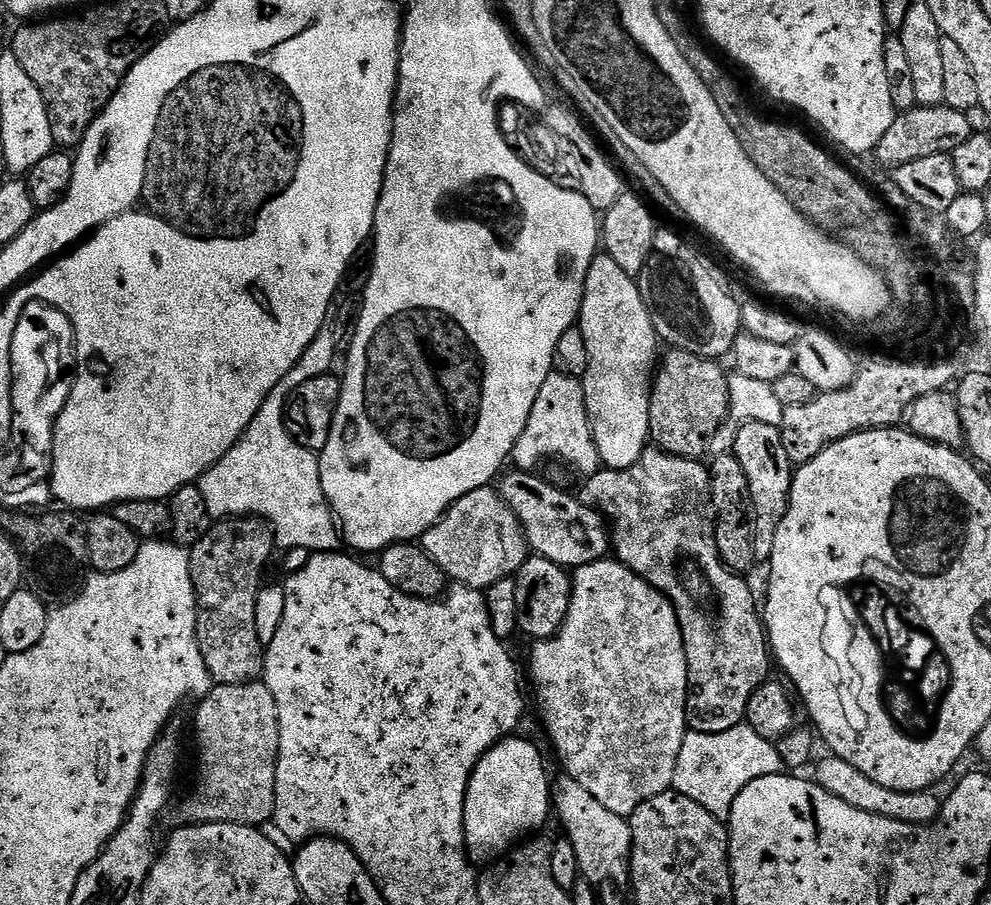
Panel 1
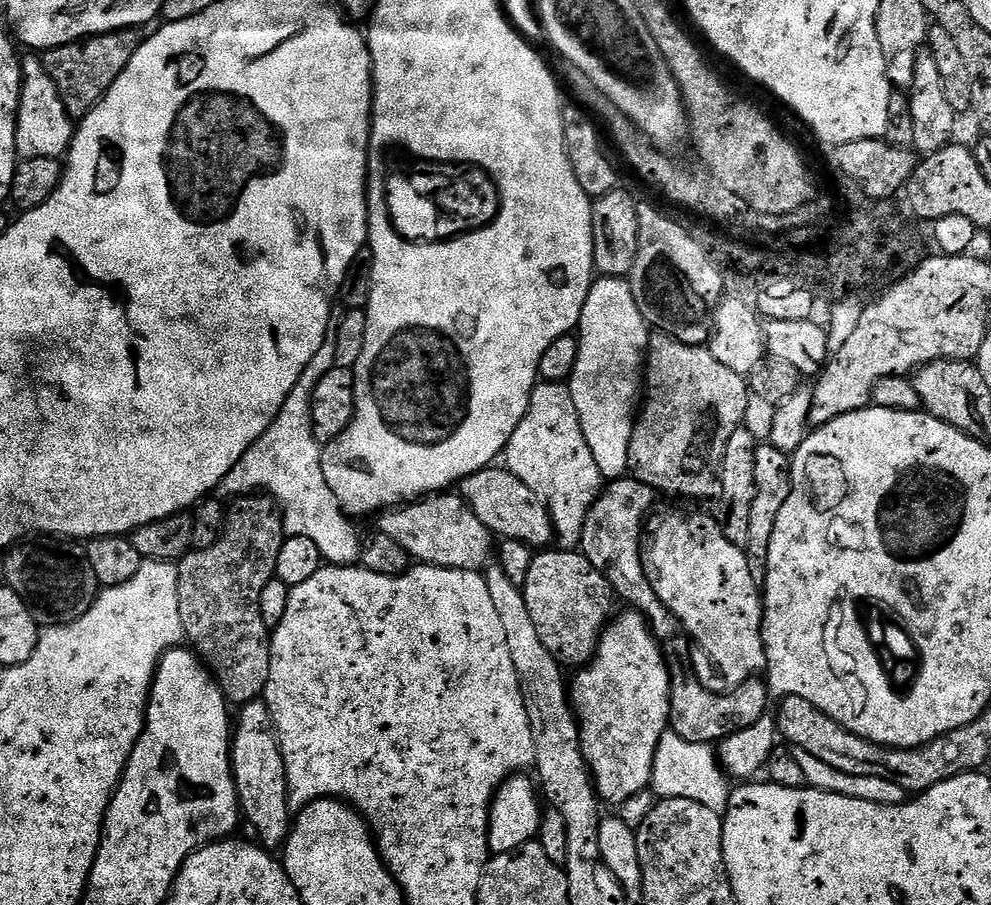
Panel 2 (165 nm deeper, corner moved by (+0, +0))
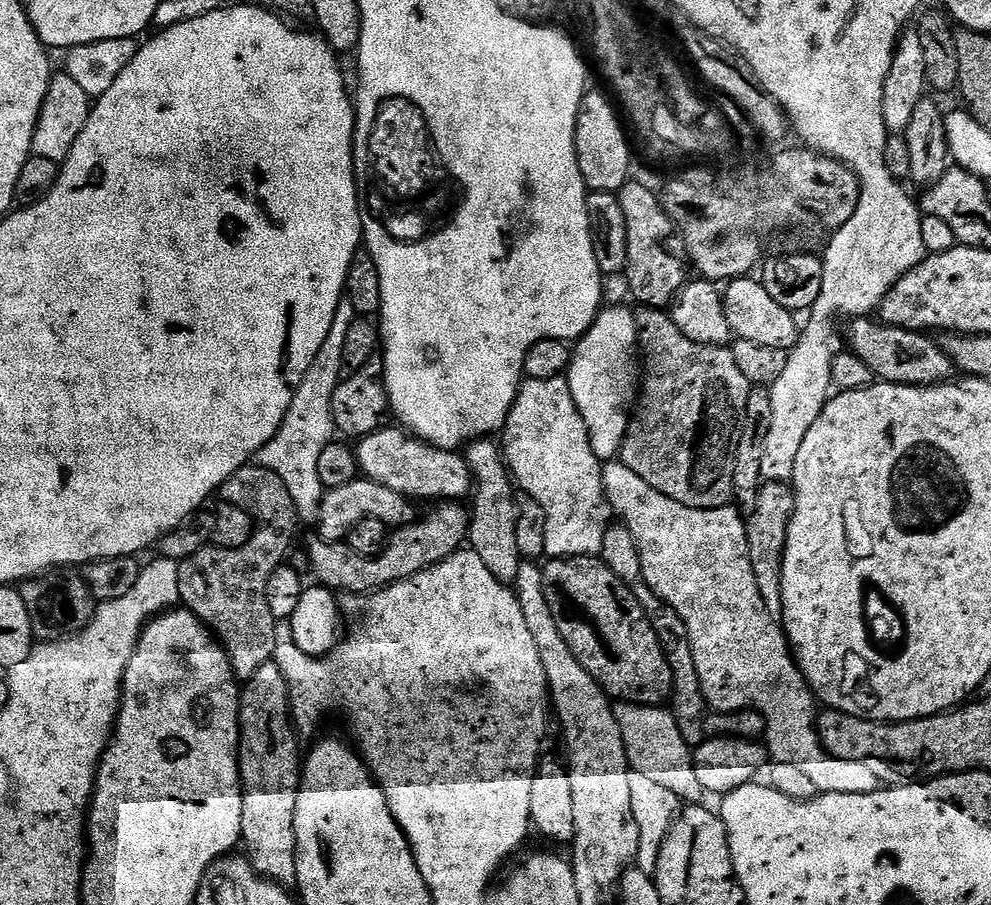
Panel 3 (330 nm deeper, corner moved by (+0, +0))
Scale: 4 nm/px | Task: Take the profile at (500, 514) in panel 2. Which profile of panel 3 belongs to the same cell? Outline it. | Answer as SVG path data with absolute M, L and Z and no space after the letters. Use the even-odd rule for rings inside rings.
M385 426L364 437L355 445L354 455L363 479L378 482L378 486L386 486L417 501L460 502L474 488L472 472L459 451L425 444L399 426Z

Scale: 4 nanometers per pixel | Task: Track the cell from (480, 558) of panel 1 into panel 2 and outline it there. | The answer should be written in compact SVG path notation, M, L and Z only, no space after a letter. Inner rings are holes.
M433 494L408 502L395 510L379 513L378 520L379 532L394 538L394 542L398 542L398 546L402 546L402 550L406 550L413 561L421 564L480 572L489 563L487 560L494 556L492 532L484 525L482 518L478 518L478 514L474 514L474 510L470 510L470 506L456 494Z

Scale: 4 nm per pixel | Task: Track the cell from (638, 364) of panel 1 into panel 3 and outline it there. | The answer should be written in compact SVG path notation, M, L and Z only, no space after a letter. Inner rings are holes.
M608 307L599 312L587 332L575 341L566 375L570 394L574 394L582 422L586 422L594 454L601 462L615 461L620 455L620 447L642 383L636 312L628 308Z

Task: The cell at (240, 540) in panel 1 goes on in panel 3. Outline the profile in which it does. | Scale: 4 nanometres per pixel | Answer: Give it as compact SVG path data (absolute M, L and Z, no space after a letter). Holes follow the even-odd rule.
M249 462L243 468L239 468L220 487L218 496L223 503L233 504L246 510L246 514L252 516L255 528L250 541L238 550L219 548L210 544L190 558L179 561L180 604L187 611L193 612L201 624L223 644L224 653L232 663L232 671L241 681L247 682L252 676L258 674L258 670L262 670L262 666L273 663L276 655L278 622L274 614L270 614L270 606L266 602L266 582L270 574L274 574L274 570L278 570L287 561L285 558L292 548L292 539L296 536L298 513L290 498L290 490L286 490L286 482L282 482L282 478L274 474L274 470L266 470L258 462Z

